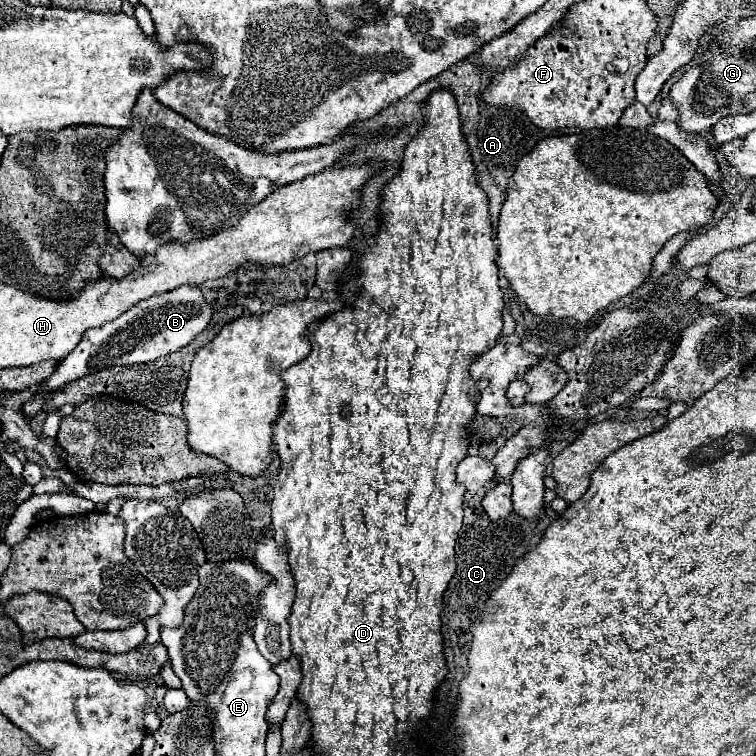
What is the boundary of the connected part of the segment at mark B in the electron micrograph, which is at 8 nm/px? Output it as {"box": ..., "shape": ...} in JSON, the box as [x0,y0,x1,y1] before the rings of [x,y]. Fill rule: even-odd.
{"box":[22,285,212,419],"shape":[[[182,285],[174,291],[168,291],[166,295],[154,295],[150,299],[144,299],[136,303],[132,309],[122,313],[118,319],[98,327],[88,329],[78,347],[56,367],[56,371],[42,383],[40,391],[26,401],[26,407],[22,407],[22,413],[26,419],[34,419],[38,413],[44,411],[46,401],[50,395],[66,387],[70,381],[76,381],[84,375],[90,375],[100,369],[108,369],[114,365],[138,365],[138,363],[150,363],[158,357],[164,357],[168,353],[174,353],[182,347],[186,347],[198,333],[206,329],[210,323],[212,309],[206,305],[202,291],[198,287]]]}

